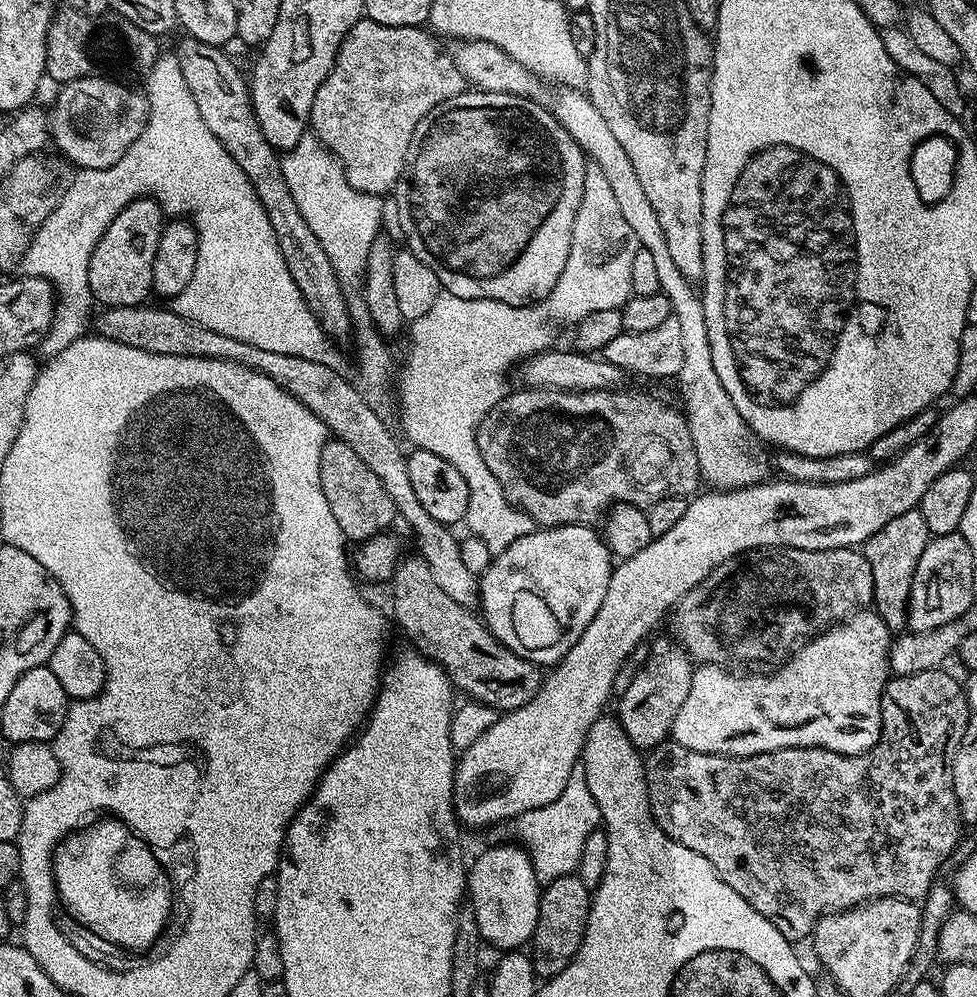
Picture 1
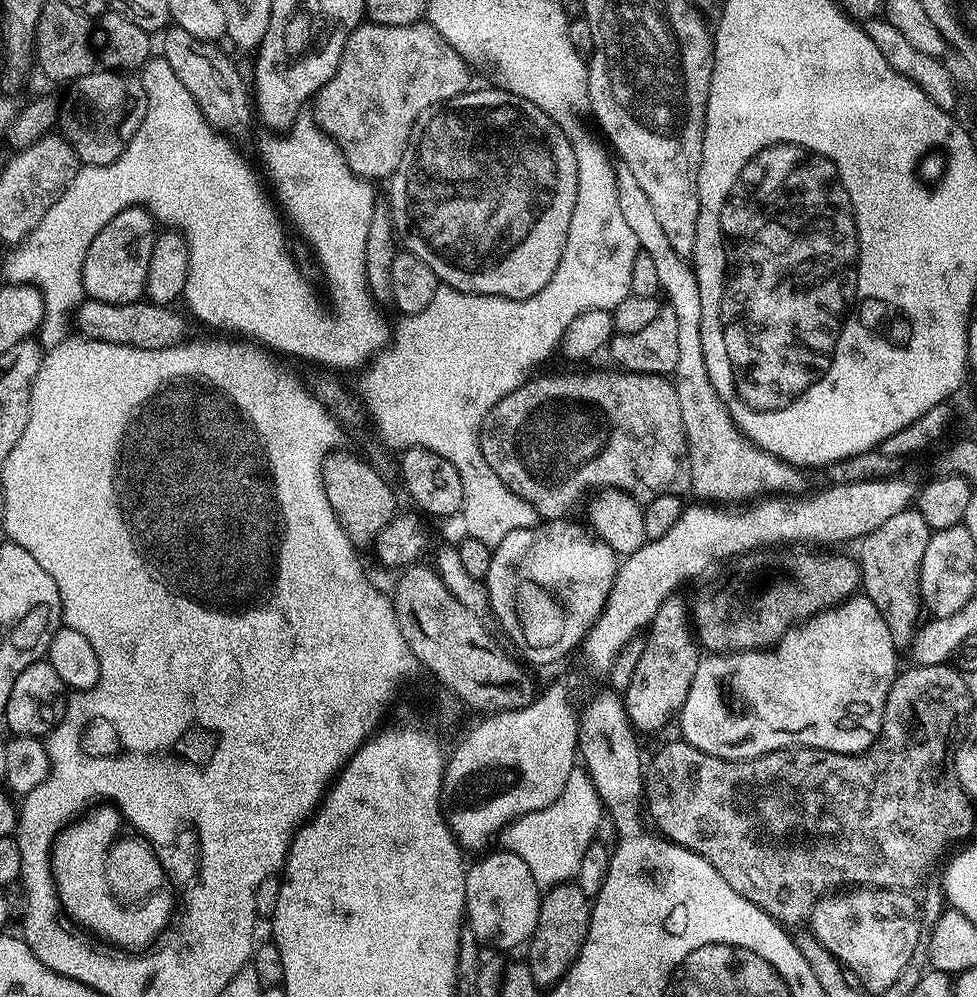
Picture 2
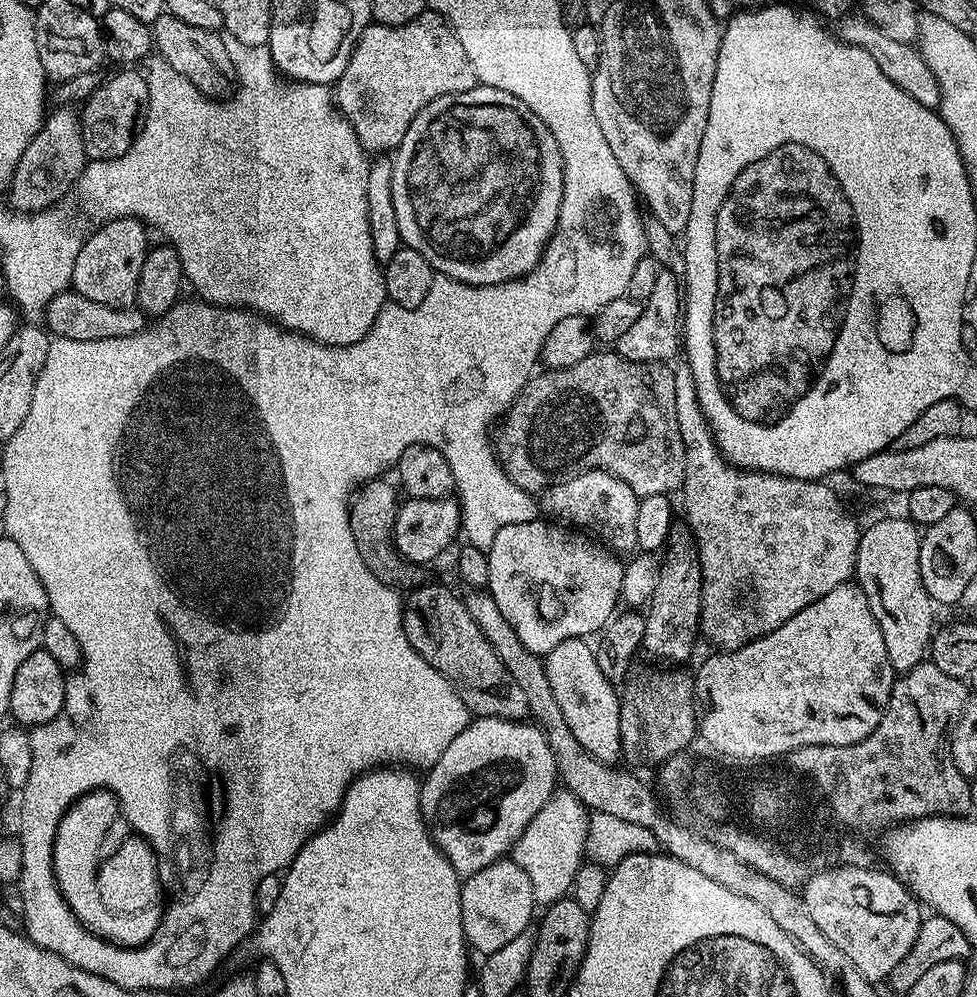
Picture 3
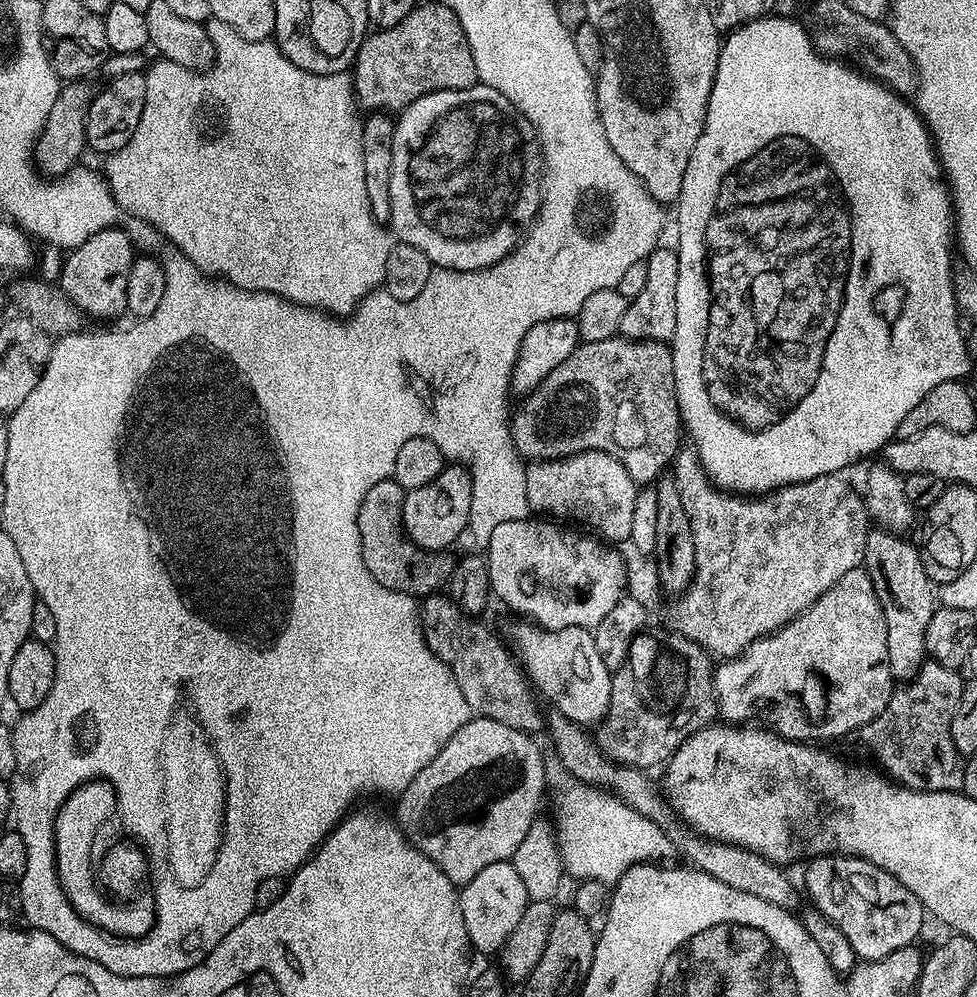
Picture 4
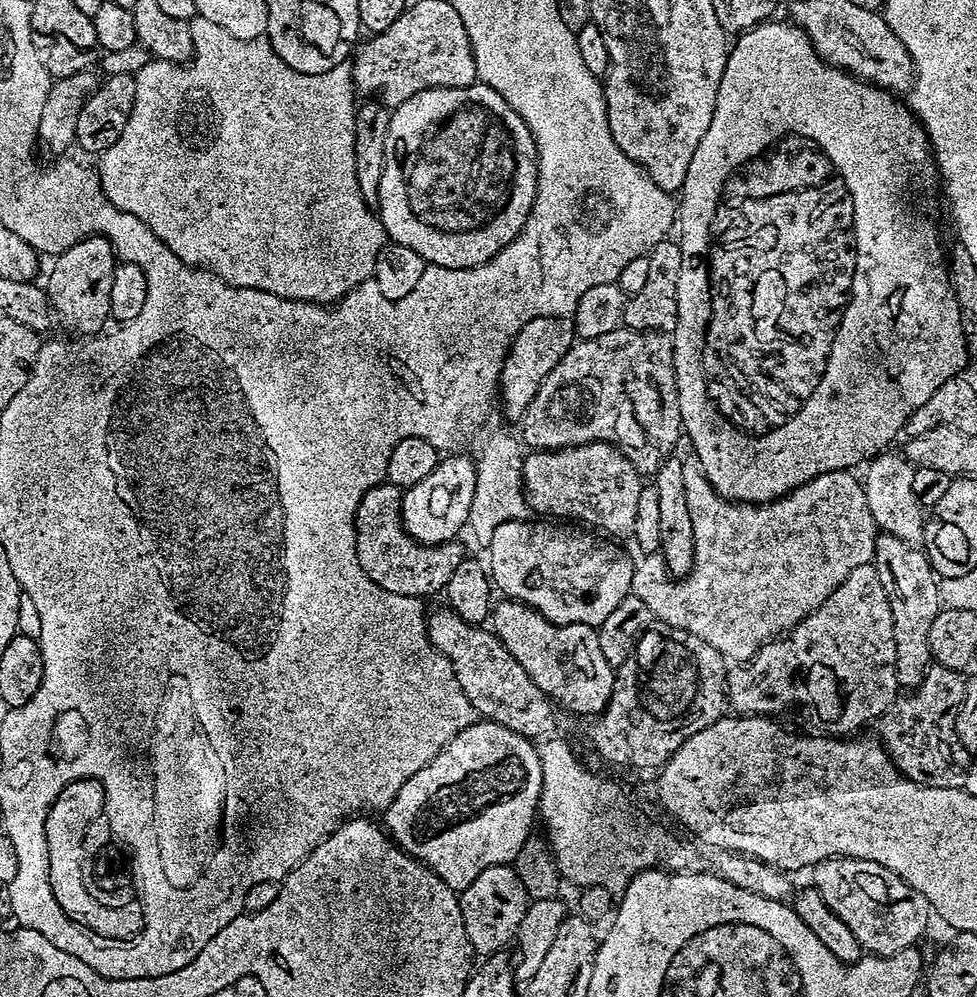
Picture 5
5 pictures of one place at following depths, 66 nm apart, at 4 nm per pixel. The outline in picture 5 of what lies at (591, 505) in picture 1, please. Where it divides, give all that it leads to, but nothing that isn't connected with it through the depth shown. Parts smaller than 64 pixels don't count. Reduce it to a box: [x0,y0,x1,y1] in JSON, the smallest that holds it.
[518,327,682,474]

